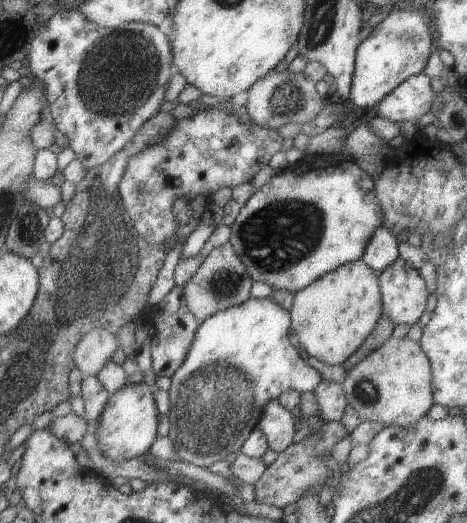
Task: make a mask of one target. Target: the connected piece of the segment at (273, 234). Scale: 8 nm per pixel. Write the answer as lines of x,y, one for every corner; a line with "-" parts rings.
306,155
301,160
297,160
294,164
288,164
288,168
281,173
275,175
259,190
254,190
252,196
243,204
239,214
234,219
230,226
231,235
228,244
231,244
235,255
239,258
241,264
245,268
246,274
251,278
251,281
259,281
271,287
272,291
286,290
289,293
295,293
308,286
313,280
319,279
327,272
338,268
340,265
358,260
362,256
363,250
371,237
373,231
379,226
383,226
382,217
380,216
379,204
376,202
373,191
372,178
369,177
363,170
357,167
353,159
340,157
336,155

